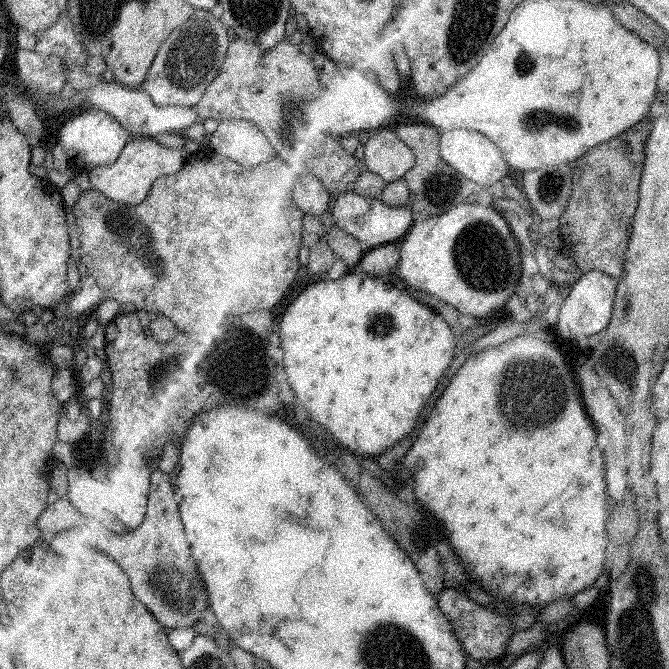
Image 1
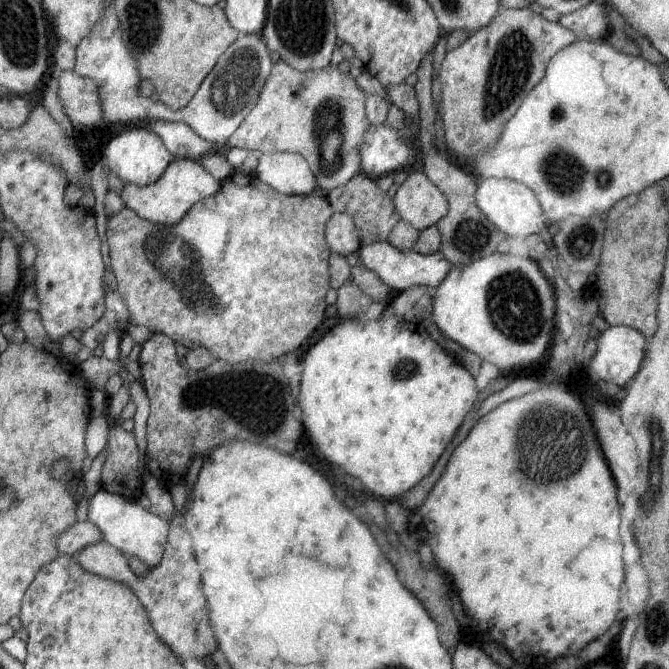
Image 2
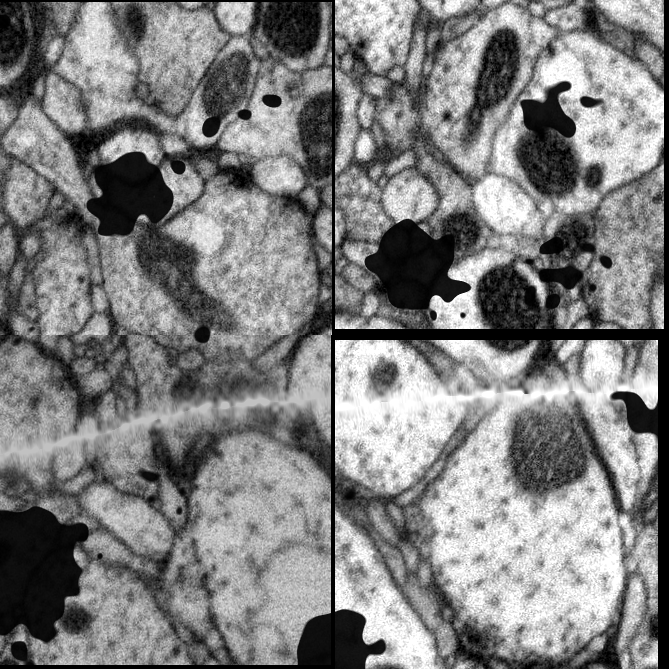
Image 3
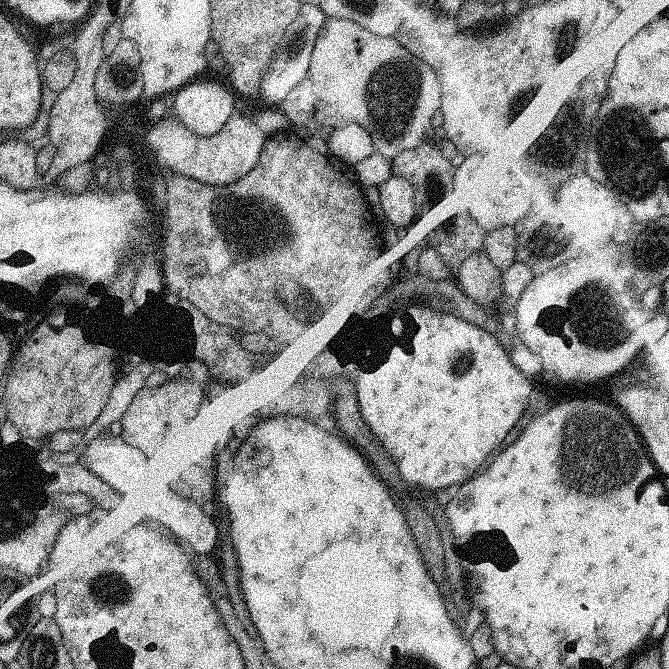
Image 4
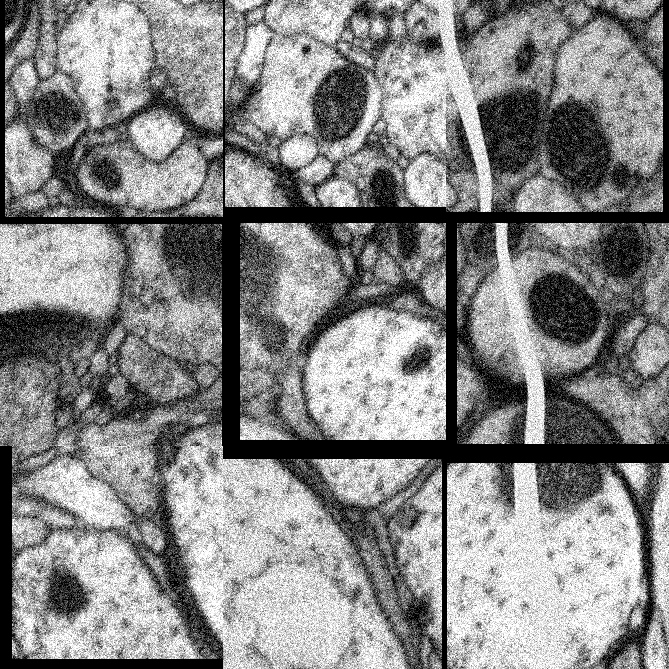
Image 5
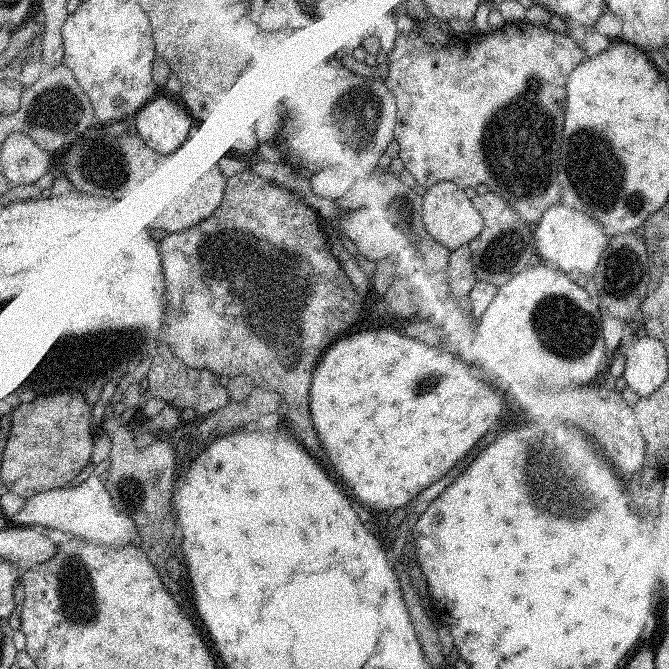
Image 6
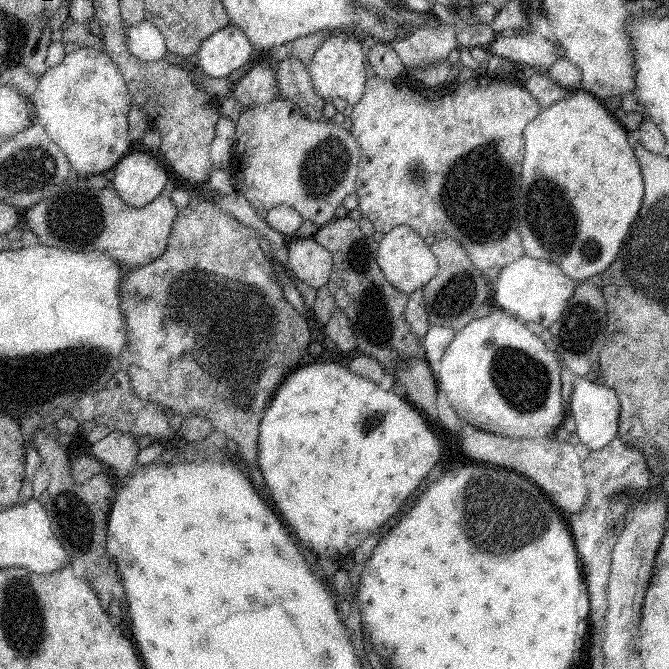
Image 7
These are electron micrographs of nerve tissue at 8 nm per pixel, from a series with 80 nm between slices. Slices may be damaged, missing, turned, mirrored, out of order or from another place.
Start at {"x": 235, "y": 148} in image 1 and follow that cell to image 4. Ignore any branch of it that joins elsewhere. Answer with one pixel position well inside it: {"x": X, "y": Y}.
{"x": 349, "y": 144}

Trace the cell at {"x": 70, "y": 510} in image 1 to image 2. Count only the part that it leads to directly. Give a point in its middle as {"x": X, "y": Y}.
{"x": 84, "y": 533}

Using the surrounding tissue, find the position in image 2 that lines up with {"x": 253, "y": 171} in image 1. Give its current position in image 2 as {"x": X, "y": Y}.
{"x": 290, "y": 199}

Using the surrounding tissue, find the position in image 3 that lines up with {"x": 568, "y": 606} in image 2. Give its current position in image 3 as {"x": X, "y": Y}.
{"x": 565, "y": 610}

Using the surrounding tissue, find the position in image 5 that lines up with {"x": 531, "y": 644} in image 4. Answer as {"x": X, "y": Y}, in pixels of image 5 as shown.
{"x": 481, "y": 662}

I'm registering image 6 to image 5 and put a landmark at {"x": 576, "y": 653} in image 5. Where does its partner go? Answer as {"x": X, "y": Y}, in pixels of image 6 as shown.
{"x": 584, "y": 667}

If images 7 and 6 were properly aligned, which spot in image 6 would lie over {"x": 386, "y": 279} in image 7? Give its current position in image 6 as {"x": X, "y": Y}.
{"x": 435, "y": 236}

